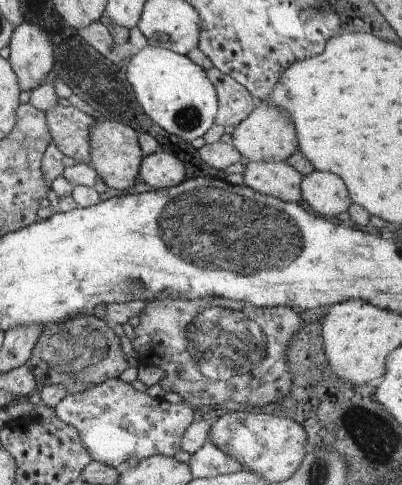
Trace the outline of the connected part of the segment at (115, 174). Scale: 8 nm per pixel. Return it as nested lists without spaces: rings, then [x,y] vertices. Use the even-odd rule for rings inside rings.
[[[98,117],[90,128],[90,160],[97,175],[111,188],[128,190],[139,179],[140,167],[144,158],[139,145],[138,132],[122,121]]]

